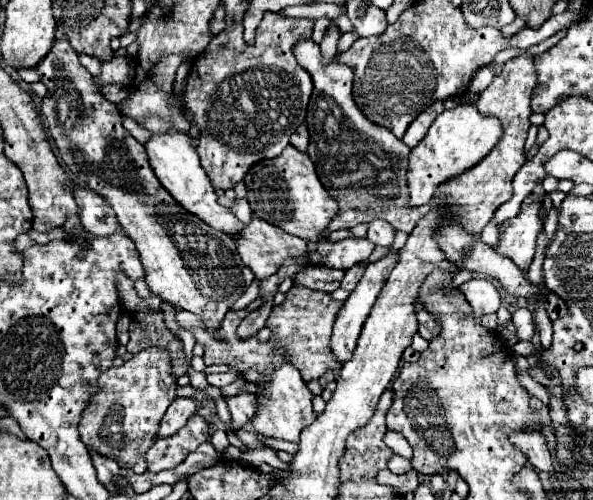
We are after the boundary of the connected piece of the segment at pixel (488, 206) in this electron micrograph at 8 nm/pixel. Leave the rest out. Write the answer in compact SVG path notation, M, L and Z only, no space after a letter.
M523 53L515 59L509 59L503 65L501 73L495 75L493 83L485 91L481 91L479 99L477 99L477 109L483 115L495 115L495 117L501 119L501 123L503 123L501 141L475 167L467 169L459 177L453 177L453 179L445 181L435 191L435 195L441 201L445 201L447 207L451 205L451 201L453 201L455 207L459 205L461 225L471 233L479 235L483 231L483 227L491 221L497 207L513 195L511 181L513 181L515 173L521 169L521 165L525 163L523 145L525 145L525 139L527 139L527 131L531 127L529 117L531 117L533 111L531 111L529 103L531 103L531 95L533 95L535 85L537 85L537 73L535 73L535 59L531 55Z

